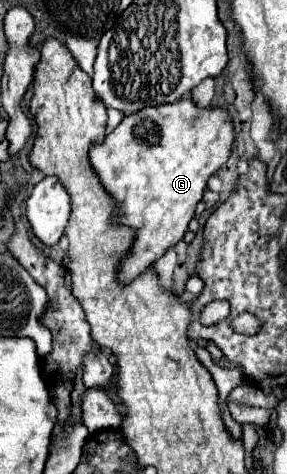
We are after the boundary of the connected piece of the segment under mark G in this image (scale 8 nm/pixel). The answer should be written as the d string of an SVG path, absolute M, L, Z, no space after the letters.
M192 97L148 107L126 115L102 143L90 149L90 161L106 191L120 203L118 221L138 231L136 241L120 265L120 283L134 281L156 263L168 247L182 241L206 181L230 157L234 123L222 107L198 107Z

